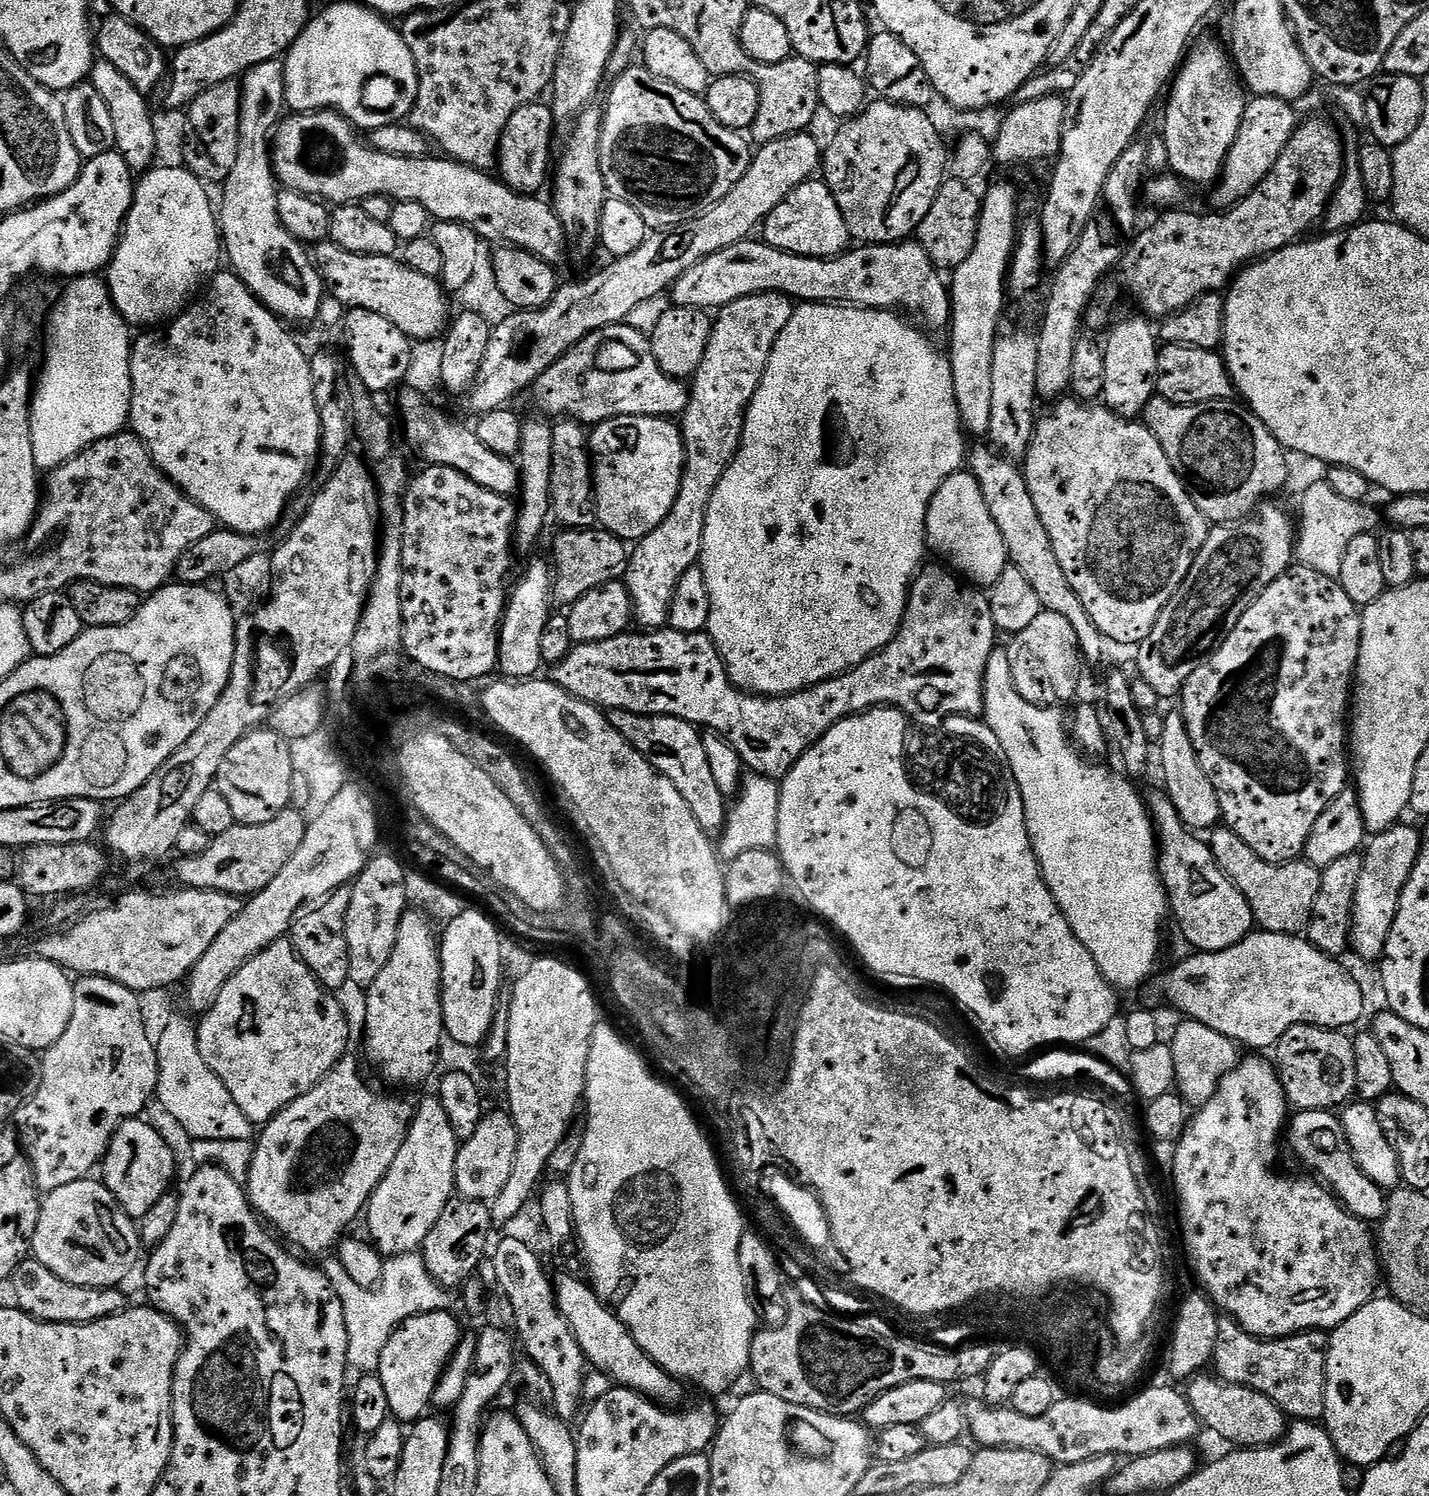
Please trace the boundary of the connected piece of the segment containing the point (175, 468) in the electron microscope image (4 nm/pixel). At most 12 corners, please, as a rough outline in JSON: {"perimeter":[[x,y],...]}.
{"perimeter":[[231,270],[131,341],[128,424],[225,529],[320,454],[307,351]]}

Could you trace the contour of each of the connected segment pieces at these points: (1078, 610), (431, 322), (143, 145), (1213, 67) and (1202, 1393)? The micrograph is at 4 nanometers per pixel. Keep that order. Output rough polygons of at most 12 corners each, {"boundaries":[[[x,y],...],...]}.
{"boundaries":[[[995,447],[966,464],[1041,609],[1074,626],[1083,659],[1106,647],[1050,534],[1021,465]],[[315,245],[327,295],[413,342],[443,337],[450,296],[396,256]],[[103,59],[90,83],[133,174],[156,163],[153,106]],[[1225,45],[1187,53],[1164,152],[1189,185],[1219,177],[1246,92]],[[1208,1372],[1189,1379],[1199,1423],[1232,1446],[1267,1447],[1284,1412]]]}

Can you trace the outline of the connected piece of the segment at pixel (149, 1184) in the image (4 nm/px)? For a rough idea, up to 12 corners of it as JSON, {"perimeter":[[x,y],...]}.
{"perimeter":[[144,1118],[125,1120],[102,1183],[141,1218],[177,1179],[174,1154]]}

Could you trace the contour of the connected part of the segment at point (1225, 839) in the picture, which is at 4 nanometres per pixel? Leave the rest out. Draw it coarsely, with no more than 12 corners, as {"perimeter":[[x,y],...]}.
{"perimeter":[[1227,826],[1206,836],[1255,927],[1303,933],[1321,869],[1262,858]]}

